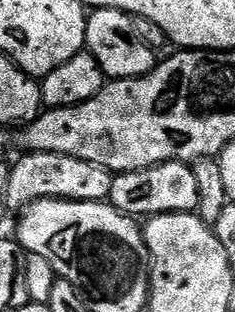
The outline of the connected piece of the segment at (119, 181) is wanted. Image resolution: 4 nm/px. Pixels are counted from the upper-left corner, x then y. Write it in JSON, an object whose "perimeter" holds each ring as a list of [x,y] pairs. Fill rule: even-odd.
{"perimeter":[[[166,161],[141,171],[120,173],[112,180],[109,203],[136,219],[150,219],[162,213],[195,213],[199,207],[197,175],[193,175],[186,161]]]}

